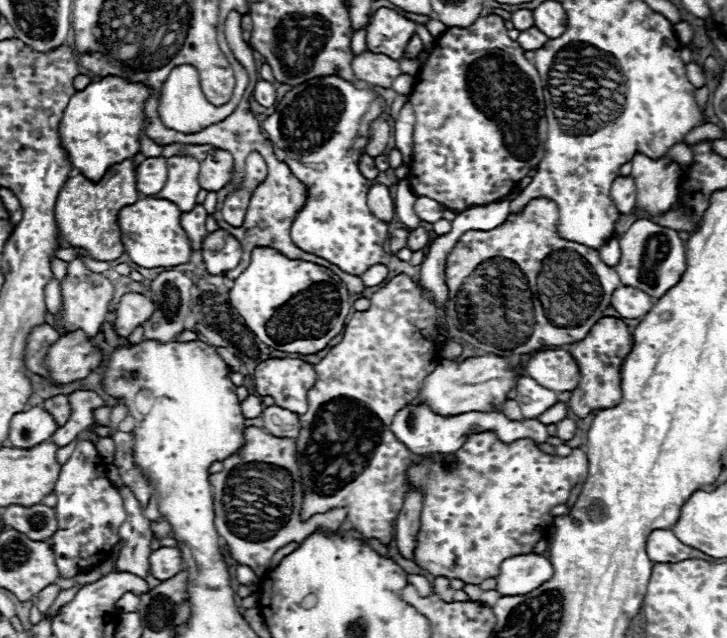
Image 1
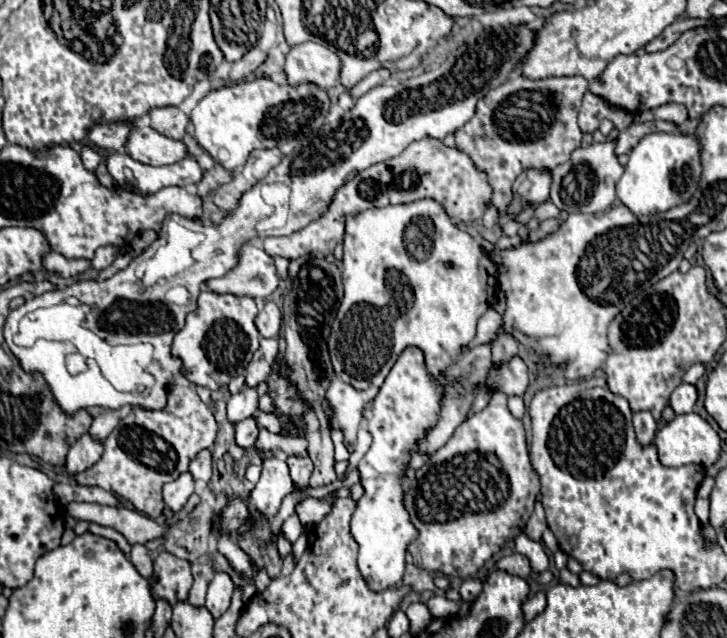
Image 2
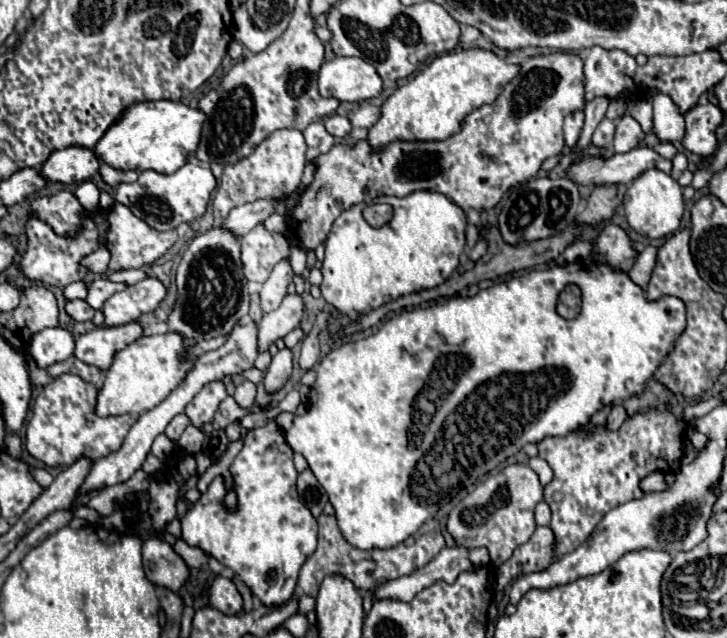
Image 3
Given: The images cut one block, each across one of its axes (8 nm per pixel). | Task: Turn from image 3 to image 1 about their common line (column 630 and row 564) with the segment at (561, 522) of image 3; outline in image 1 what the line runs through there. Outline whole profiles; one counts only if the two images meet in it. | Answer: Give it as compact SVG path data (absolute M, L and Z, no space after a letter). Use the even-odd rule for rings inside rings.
M494 432L472 434L464 448L460 448L454 456L458 458L458 468L450 472L442 468L440 460L444 456L440 454L422 456L420 462L408 470L410 484L422 486L424 490L414 562L432 576L446 576L450 580L458 578L468 584L480 584L488 576L498 576L500 564L506 558L530 554L536 542L548 536L552 528L554 518L550 516L550 510L558 504L566 504L570 490L586 480L588 470L588 458L580 448L574 448L570 456L560 458L538 450L536 442L530 438L504 444Z

